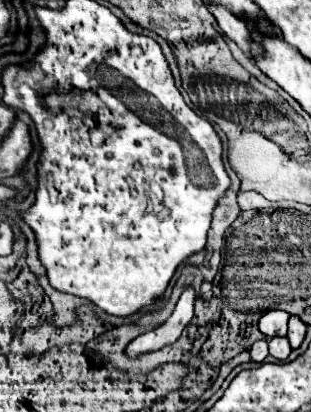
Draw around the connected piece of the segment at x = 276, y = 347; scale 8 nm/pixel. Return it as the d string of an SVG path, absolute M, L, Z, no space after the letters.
M276 336L276 338L268 340L268 346L270 346L270 356L274 356L276 360L286 360L288 354L292 352L286 336Z

